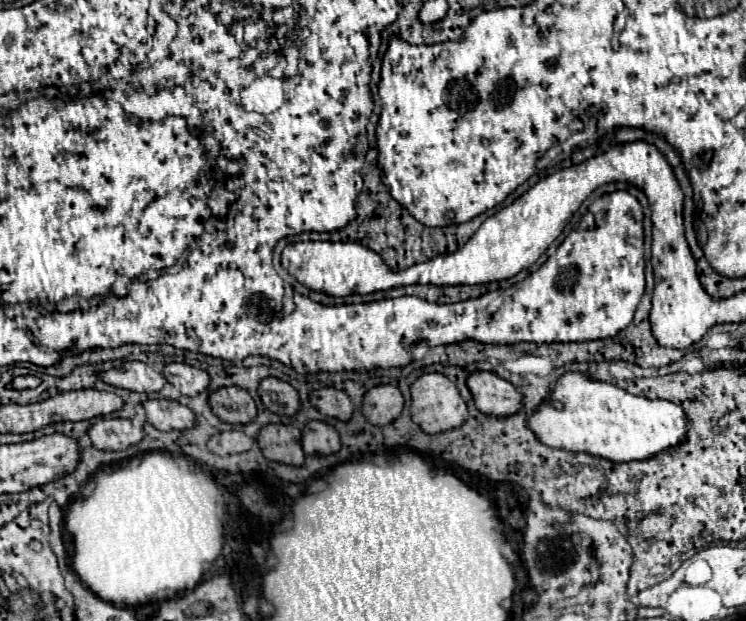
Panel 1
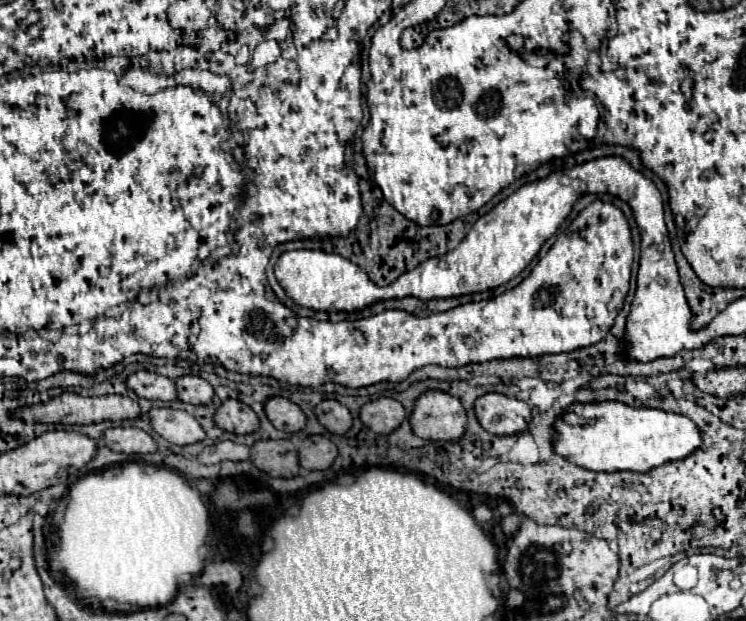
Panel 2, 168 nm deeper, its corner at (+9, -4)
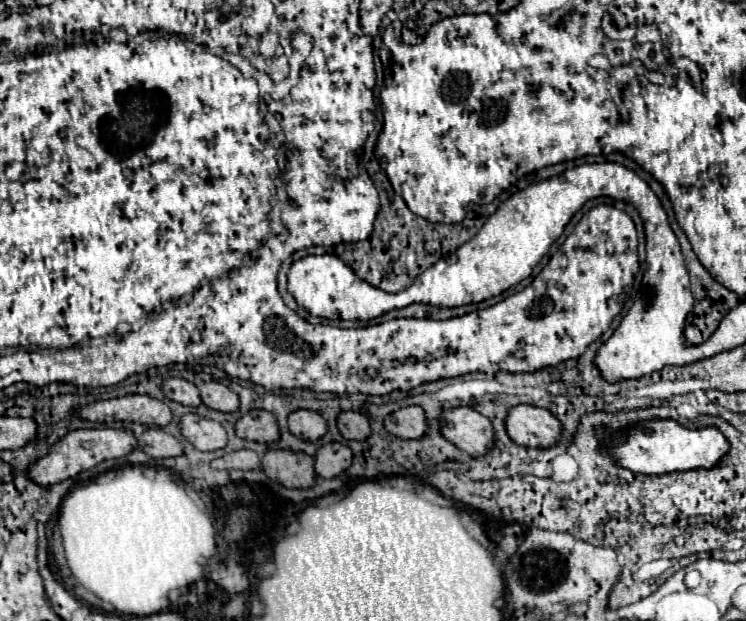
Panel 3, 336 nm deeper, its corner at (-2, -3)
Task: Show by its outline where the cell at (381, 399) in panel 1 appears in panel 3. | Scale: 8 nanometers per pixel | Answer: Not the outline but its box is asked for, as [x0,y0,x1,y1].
[386,406,428,440]

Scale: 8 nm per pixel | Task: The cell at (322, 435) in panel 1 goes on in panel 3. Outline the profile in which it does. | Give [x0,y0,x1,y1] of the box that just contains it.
[316,442,352,478]

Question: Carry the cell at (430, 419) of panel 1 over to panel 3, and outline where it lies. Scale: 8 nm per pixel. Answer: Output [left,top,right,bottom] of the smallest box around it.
[442,406,494,456]

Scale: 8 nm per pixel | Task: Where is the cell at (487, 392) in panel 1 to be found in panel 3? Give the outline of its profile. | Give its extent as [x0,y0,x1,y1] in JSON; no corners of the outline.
[506,406,562,448]

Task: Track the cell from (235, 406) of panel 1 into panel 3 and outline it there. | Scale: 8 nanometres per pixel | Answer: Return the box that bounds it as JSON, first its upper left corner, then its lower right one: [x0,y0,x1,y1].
[236,410,280,444]

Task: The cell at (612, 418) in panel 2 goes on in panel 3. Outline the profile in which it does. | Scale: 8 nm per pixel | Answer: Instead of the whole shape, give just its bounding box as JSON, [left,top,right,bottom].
[612,420,730,476]

